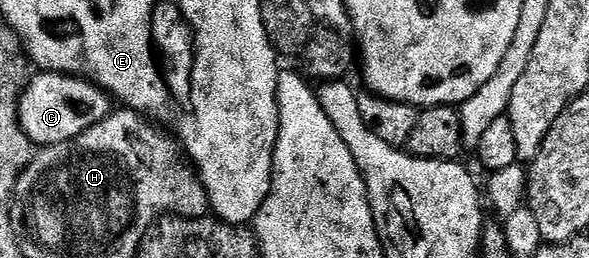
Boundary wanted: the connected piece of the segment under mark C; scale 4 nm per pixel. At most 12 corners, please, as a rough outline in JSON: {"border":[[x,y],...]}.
{"border":[[79,76],[29,77],[19,122],[50,148],[103,122],[109,93]]}

